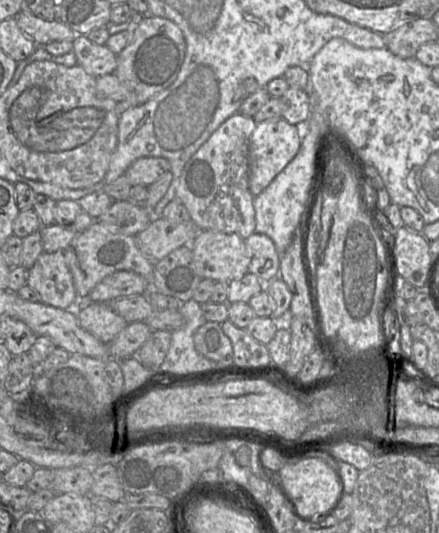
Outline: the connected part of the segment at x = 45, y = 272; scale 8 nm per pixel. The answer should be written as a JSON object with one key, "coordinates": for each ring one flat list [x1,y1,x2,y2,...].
{"coordinates":[[62,250,41,253,27,271,26,284,40,294,45,304,62,309,76,305,78,295]]}

